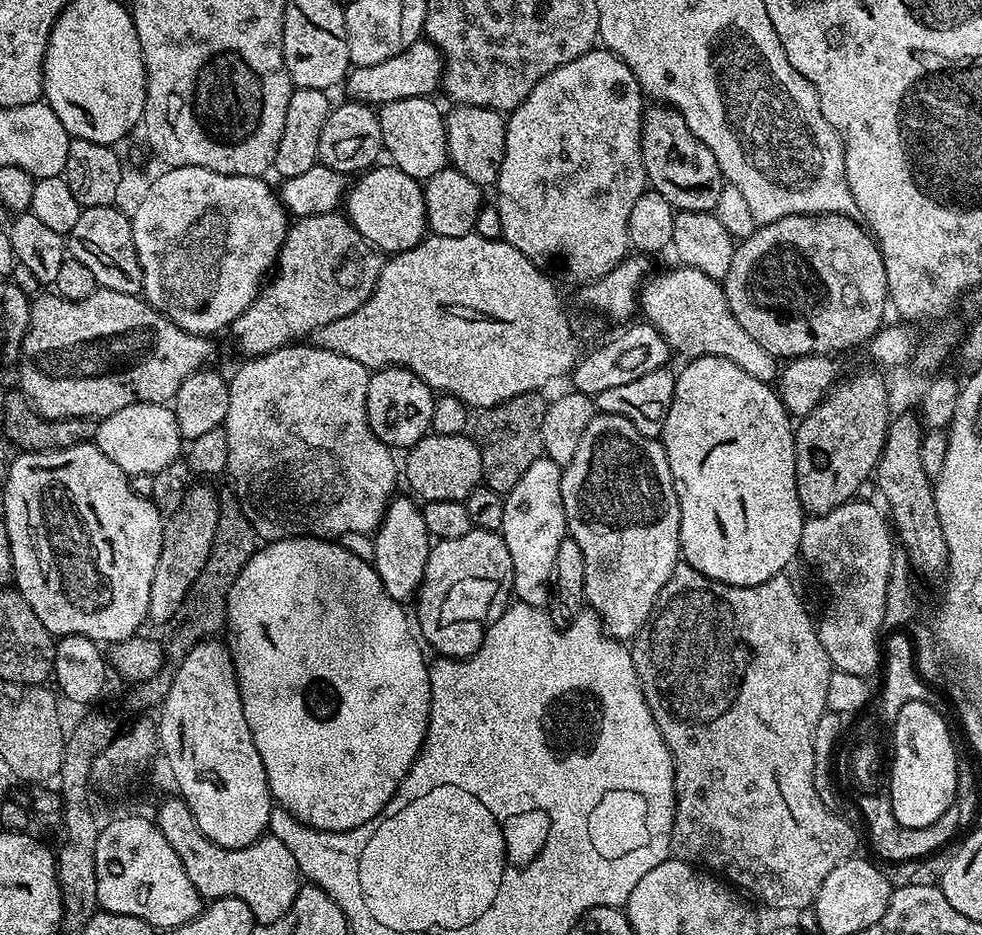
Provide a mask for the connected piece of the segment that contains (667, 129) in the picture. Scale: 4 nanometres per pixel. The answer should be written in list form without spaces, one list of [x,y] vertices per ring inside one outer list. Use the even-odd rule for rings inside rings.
[[[648,106],[640,131],[642,162],[648,175],[648,184],[666,202],[681,212],[715,212],[718,196],[726,183],[718,158],[686,126],[684,115],[671,106]]]

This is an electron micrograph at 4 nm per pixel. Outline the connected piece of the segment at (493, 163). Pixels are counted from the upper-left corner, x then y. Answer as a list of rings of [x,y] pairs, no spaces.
[[[462,104],[451,109],[445,117],[447,148],[451,165],[481,188],[495,185],[506,154],[506,120],[493,108]]]

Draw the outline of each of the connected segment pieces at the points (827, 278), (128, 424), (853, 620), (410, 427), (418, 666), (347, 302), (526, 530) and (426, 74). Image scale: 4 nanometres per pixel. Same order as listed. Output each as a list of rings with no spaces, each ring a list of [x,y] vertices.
[[[831,214],[823,216],[787,216],[786,218],[778,218],[769,224],[759,225],[747,240],[741,240],[737,243],[734,250],[734,262],[730,262],[730,270],[722,282],[726,302],[730,306],[734,318],[738,318],[742,330],[746,330],[746,334],[750,334],[750,338],[754,338],[754,342],[758,342],[758,346],[764,347],[772,356],[795,358],[797,356],[826,356],[837,354],[836,352],[844,352],[847,348],[858,347],[859,344],[860,347],[867,345],[868,341],[880,331],[885,323],[884,311],[889,311],[890,304],[884,256],[880,252],[880,246],[876,243],[873,233],[863,223],[857,222],[855,224],[854,221],[855,219],[852,218]]]
[[[131,404],[103,417],[96,425],[96,448],[129,478],[151,478],[162,466],[170,466],[182,452],[182,437],[175,411],[168,404]]]
[[[853,498],[847,500],[842,506],[838,506],[834,510],[830,510],[830,514],[822,514],[821,516],[808,516],[802,526],[802,538],[800,539],[799,555],[804,556],[806,563],[812,567],[812,572],[816,575],[818,583],[824,587],[824,617],[818,620],[818,631],[820,633],[820,641],[826,650],[826,654],[830,658],[833,669],[846,674],[858,674],[859,676],[871,677],[872,671],[879,669],[882,664],[882,636],[880,640],[880,627],[885,627],[886,613],[888,610],[888,586],[892,582],[892,561],[894,553],[892,553],[892,540],[894,544],[894,532],[890,527],[889,521],[886,519],[885,513],[875,508],[872,504],[867,504],[861,498]]]
[[[381,368],[368,378],[366,390],[368,425],[383,444],[393,450],[407,450],[429,435],[434,410],[434,392],[418,374],[405,368]]]
[[[291,536],[288,540],[273,540],[265,543],[263,546],[257,547],[256,553],[250,558],[250,562],[246,562],[246,566],[242,566],[242,574],[238,574],[238,578],[234,578],[234,586],[230,586],[228,605],[226,606],[226,614],[228,615],[226,621],[226,643],[230,651],[232,651],[236,681],[240,687],[240,697],[242,698],[242,710],[246,714],[246,726],[250,726],[252,741],[254,742],[254,746],[258,746],[258,758],[262,758],[262,766],[266,766],[268,789],[271,790],[272,799],[279,807],[286,809],[290,814],[294,814],[294,818],[298,818],[312,828],[317,828],[320,832],[349,832],[374,819],[394,798],[398,786],[406,778],[408,771],[412,769],[412,763],[415,762],[416,755],[420,753],[420,748],[424,745],[426,730],[428,729],[430,702],[432,701],[430,678],[428,677],[430,664],[427,659],[424,661],[425,649],[423,647],[420,649],[416,645],[417,637],[414,635],[414,628],[410,623],[409,613],[407,616],[404,613],[404,608],[405,605],[401,601],[390,598],[390,594],[386,594],[386,590],[382,586],[382,582],[378,578],[376,569],[372,564],[362,562],[362,558],[354,558],[354,554],[350,554],[350,550],[346,550],[338,542],[315,536]]]
[[[335,211],[299,217],[288,229],[270,279],[257,292],[254,302],[250,302],[250,306],[246,306],[246,310],[230,326],[241,357],[265,356],[301,338],[311,337],[312,332],[326,326],[326,322],[346,318],[346,314],[358,310],[358,306],[370,298],[384,269],[384,262],[380,249],[358,234],[347,215]]]
[[[550,459],[535,460],[527,468],[526,474],[522,474],[522,478],[518,478],[518,482],[514,482],[514,486],[504,496],[499,533],[504,537],[506,550],[510,550],[512,591],[519,603],[535,608],[549,607],[554,558],[568,530],[562,506],[561,471],[561,465]]]
[[[427,38],[416,40],[402,54],[394,54],[394,58],[388,58],[386,62],[380,62],[378,66],[362,66],[361,68],[353,67],[346,77],[346,89],[353,101],[366,104],[369,106],[379,106],[398,102],[402,98],[418,98],[419,96],[431,97],[432,91],[439,89],[442,84],[444,75],[444,58],[440,51],[436,49]]]

